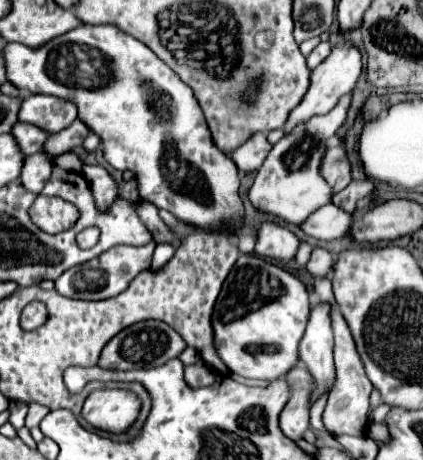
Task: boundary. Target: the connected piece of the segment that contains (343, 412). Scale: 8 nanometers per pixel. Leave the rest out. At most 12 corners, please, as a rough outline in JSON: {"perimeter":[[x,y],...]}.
{"perimeter":[[315,280],[331,304],[337,382],[323,410],[331,436],[363,436],[373,390],[339,314],[331,280]]}

